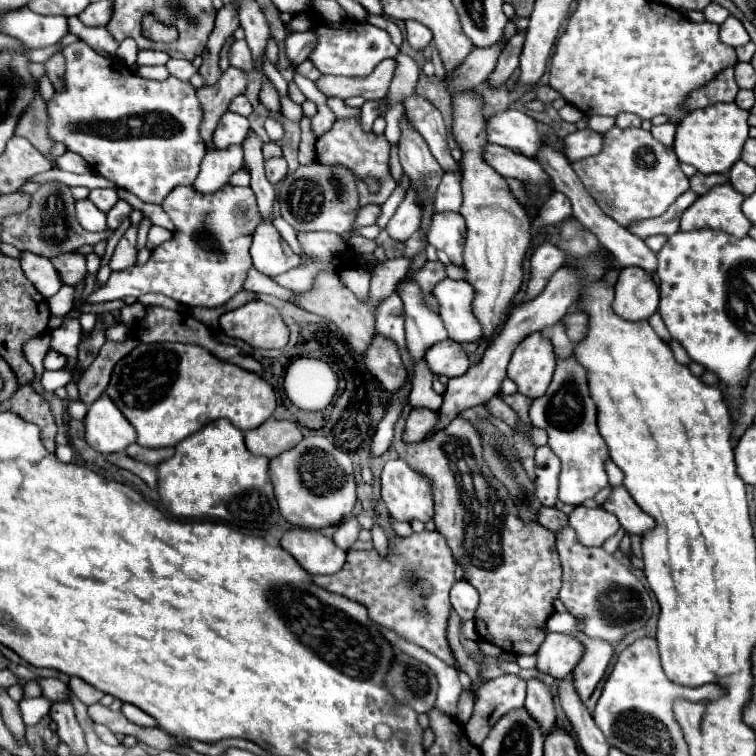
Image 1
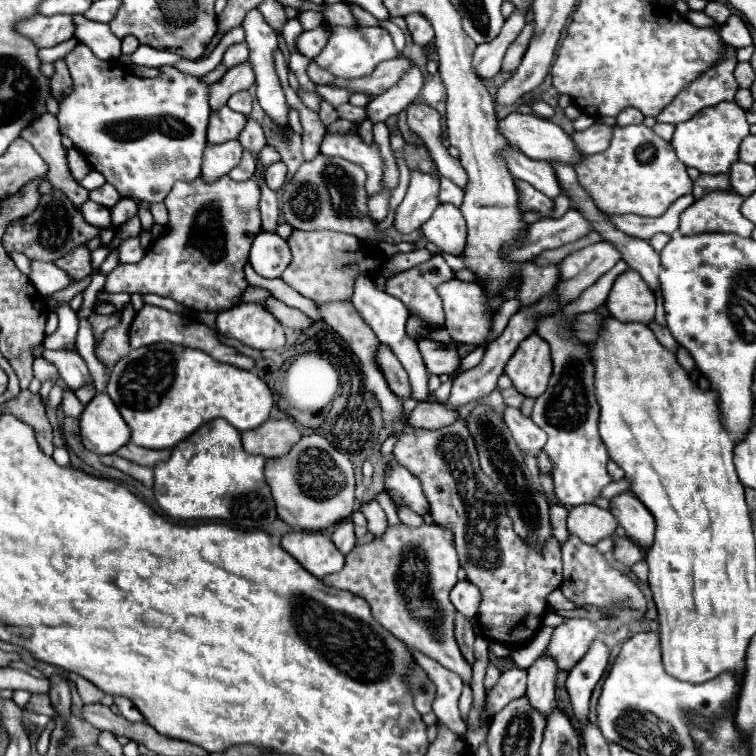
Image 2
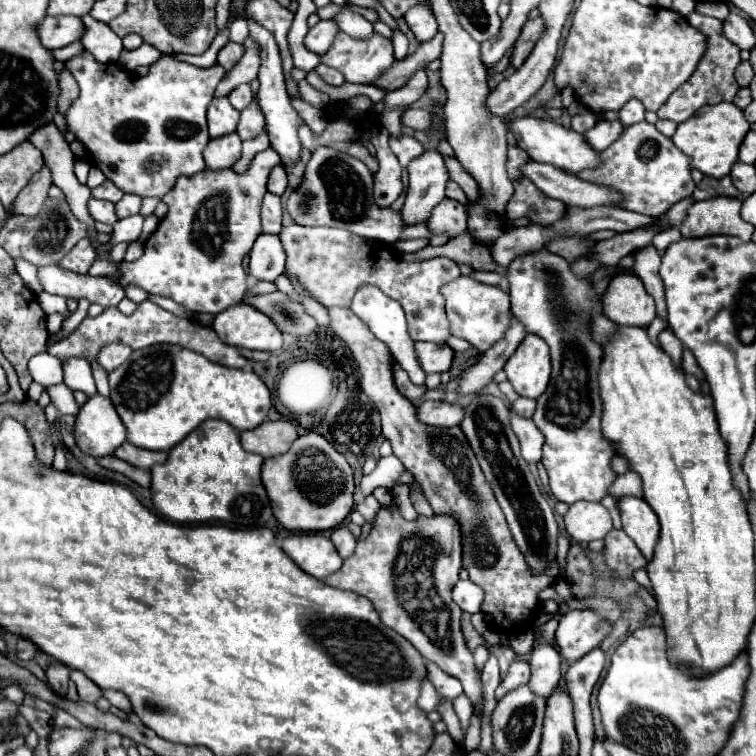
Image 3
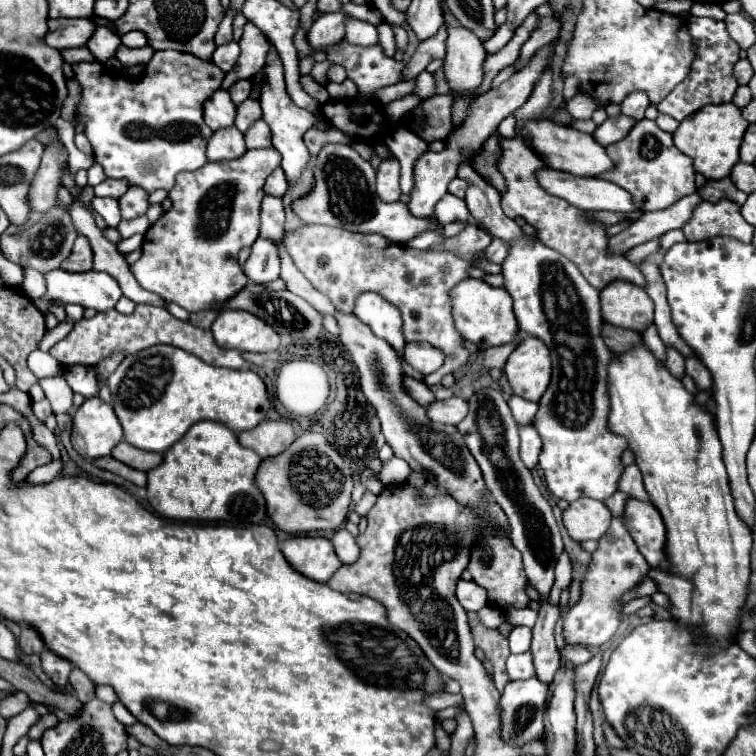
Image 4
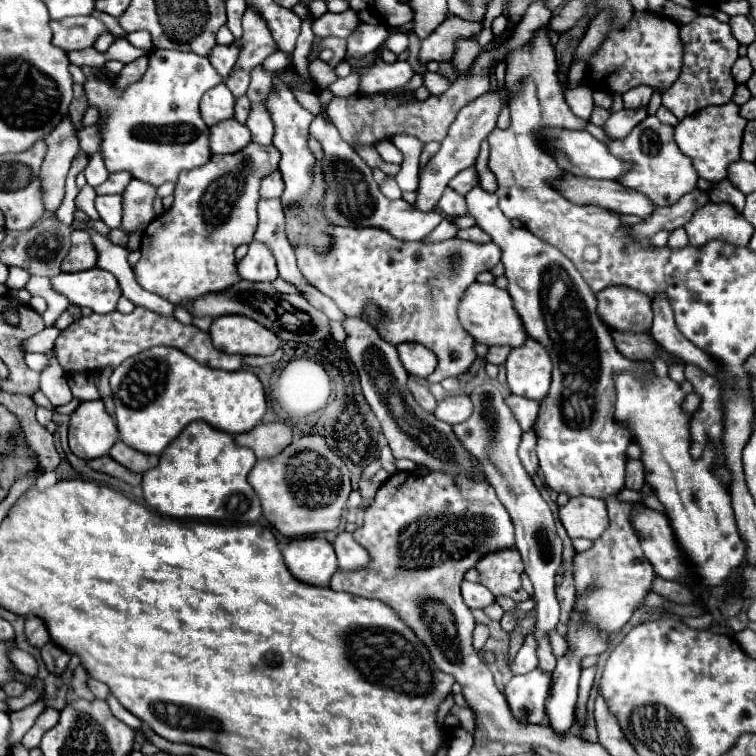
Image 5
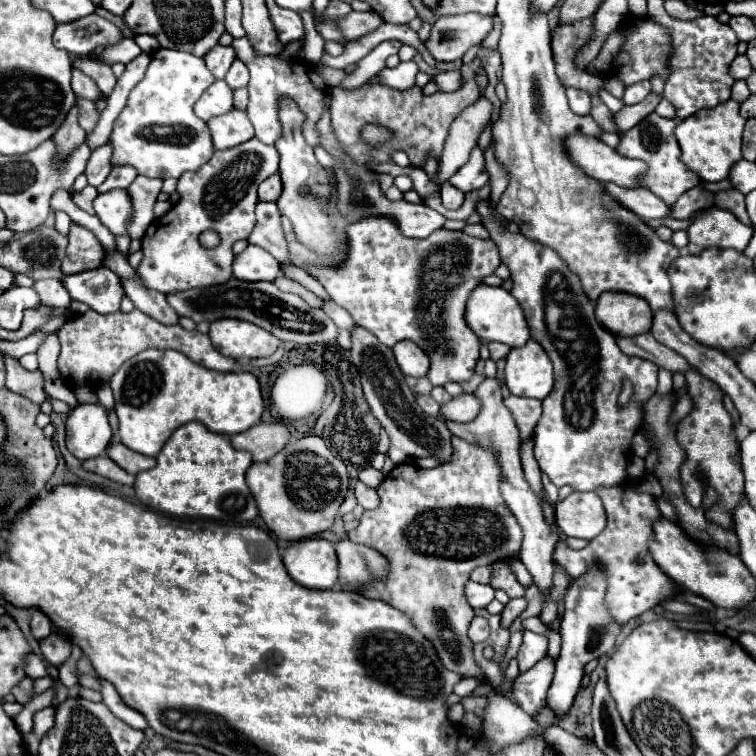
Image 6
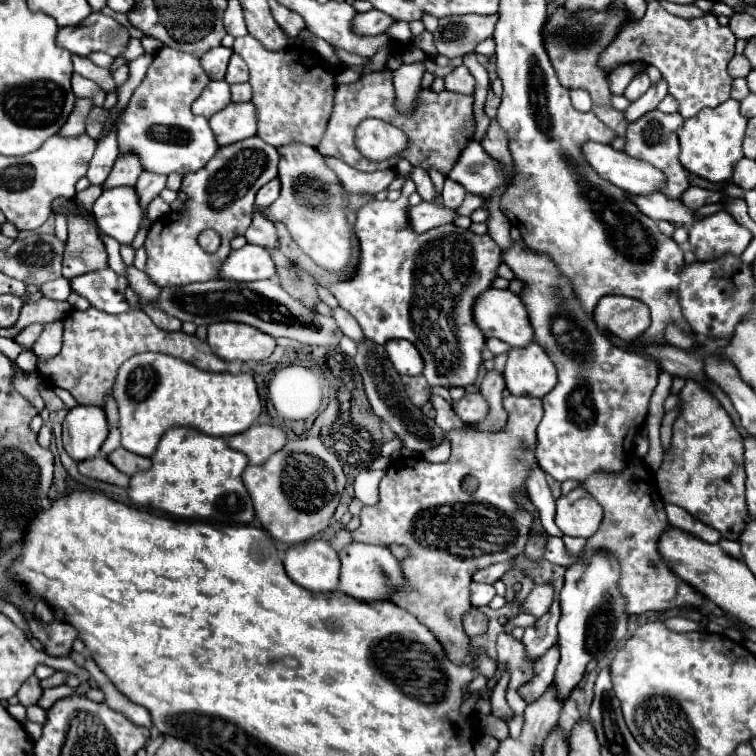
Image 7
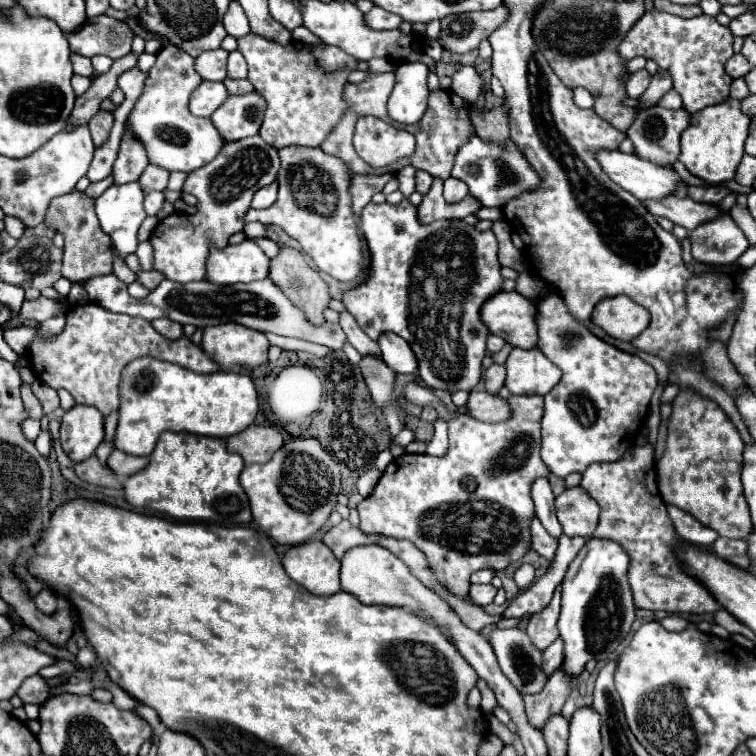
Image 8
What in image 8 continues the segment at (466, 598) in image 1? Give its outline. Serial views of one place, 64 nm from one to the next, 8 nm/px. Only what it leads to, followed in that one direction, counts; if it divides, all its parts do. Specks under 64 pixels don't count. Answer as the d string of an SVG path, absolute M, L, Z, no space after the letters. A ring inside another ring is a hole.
M486 584L486 586L470 586L470 596L472 600L478 604L478 606L486 606L486 604L492 604L494 602L494 596L496 596L496 588L492 584Z

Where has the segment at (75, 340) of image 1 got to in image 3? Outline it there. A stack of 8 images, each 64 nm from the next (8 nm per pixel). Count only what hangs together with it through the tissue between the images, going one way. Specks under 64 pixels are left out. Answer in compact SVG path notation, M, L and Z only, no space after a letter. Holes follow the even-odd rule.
M42 292L42 294L38 296L38 300L40 300L40 306L44 308L44 312L46 312L46 314L62 312L62 314L64 314L64 318L68 316L68 308L66 308L66 300L64 300L64 298L60 298L60 296L50 296L50 294Z

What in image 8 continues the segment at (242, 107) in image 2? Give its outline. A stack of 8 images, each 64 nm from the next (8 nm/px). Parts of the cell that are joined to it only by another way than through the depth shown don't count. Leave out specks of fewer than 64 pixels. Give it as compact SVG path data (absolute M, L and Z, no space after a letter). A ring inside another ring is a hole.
M234 50L234 52L230 52L230 56L228 56L228 76L230 78L246 78L246 64L244 64L244 56L238 52L238 50Z

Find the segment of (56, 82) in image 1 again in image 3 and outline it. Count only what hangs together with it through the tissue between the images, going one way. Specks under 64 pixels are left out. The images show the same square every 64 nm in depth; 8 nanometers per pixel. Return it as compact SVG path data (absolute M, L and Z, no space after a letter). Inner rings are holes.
M64 70L64 72L60 74L60 90L62 90L62 94L60 94L60 98L58 98L58 110L60 110L60 114L64 114L64 112L68 110L68 104L78 96L78 84L76 84L76 80L70 76L68 70Z

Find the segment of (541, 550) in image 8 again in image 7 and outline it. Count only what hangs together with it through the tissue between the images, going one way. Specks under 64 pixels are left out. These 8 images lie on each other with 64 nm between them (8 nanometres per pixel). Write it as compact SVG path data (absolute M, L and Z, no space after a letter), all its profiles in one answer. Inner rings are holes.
M544 536L546 538L546 552L544 552L544 558L558 564L558 566L564 566L568 568L570 564L574 564L576 560L582 558L584 552L580 552L578 556L566 556L566 550L564 550L564 544L562 544L562 538L556 538L556 536Z

